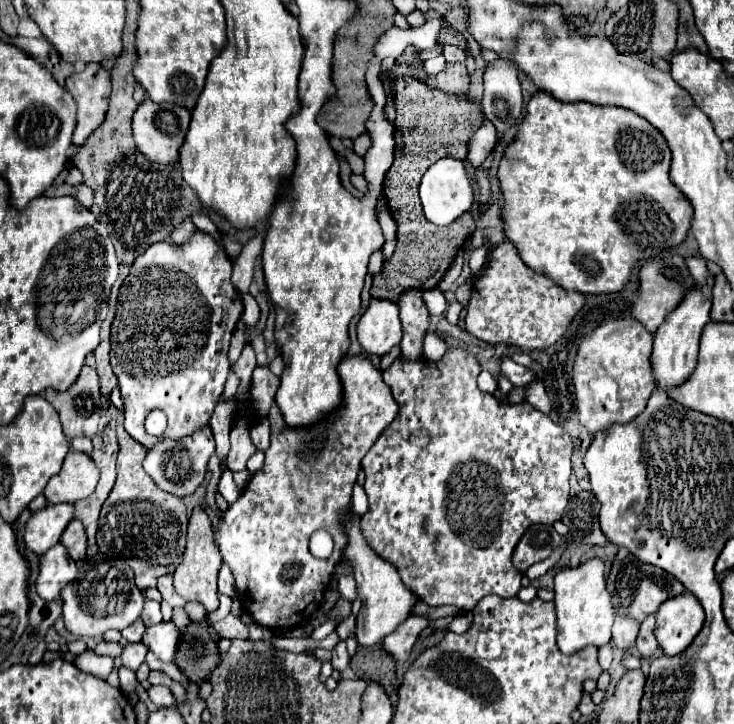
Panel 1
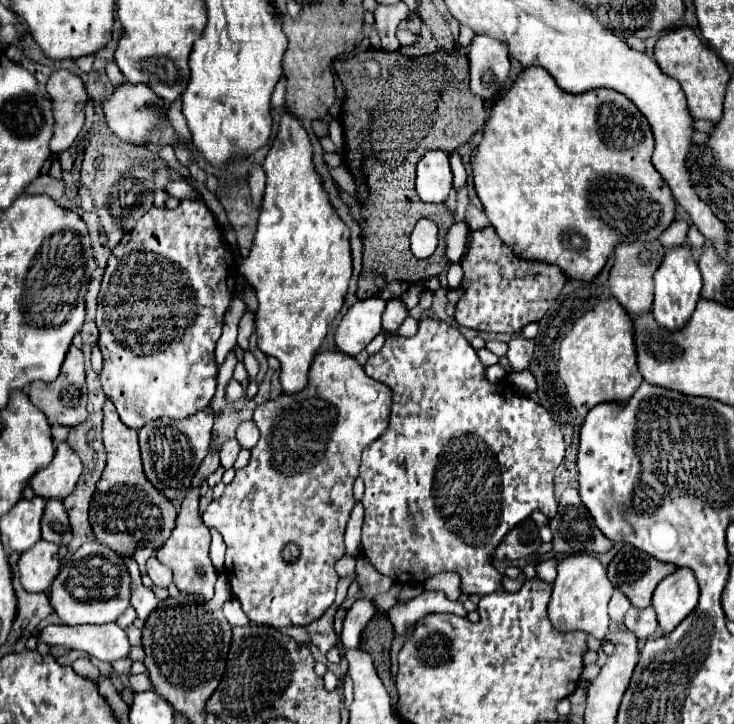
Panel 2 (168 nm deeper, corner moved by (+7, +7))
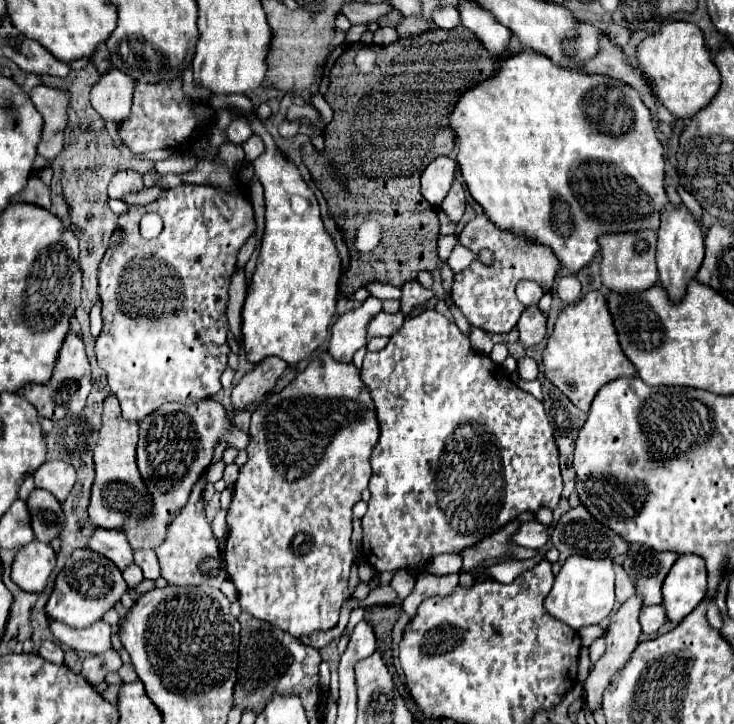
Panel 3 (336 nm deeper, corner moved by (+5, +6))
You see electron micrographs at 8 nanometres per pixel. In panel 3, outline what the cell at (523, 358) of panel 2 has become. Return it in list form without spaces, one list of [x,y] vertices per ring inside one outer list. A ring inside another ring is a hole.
[[[529,306],[519,318],[519,344],[525,348],[537,346],[545,338],[545,318],[541,316],[537,306]]]

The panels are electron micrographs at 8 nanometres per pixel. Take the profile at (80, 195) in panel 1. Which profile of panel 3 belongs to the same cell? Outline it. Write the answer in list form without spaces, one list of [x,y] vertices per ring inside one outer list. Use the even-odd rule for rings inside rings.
[[[33,174],[27,182],[27,186],[13,198],[13,202],[29,202],[43,208],[51,208],[51,190],[41,182],[37,174]]]

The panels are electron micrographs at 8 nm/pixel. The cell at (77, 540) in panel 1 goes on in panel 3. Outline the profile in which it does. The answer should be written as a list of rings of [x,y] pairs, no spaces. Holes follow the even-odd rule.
[[[35,488],[27,500],[27,506],[31,512],[31,524],[33,524],[35,538],[39,542],[51,544],[51,540],[55,540],[61,534],[63,520],[65,520],[59,500],[51,492]]]

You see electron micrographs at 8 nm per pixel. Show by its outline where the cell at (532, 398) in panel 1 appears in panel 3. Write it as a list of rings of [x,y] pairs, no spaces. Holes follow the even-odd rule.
[[[527,356],[519,358],[519,360],[517,360],[517,368],[519,368],[521,380],[527,380],[527,382],[537,380],[537,372],[539,372],[539,370],[537,370],[537,364],[535,364],[533,358],[527,358]]]

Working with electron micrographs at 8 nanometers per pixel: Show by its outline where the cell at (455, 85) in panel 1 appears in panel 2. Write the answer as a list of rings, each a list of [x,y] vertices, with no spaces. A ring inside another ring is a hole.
[[[419,37],[413,45],[409,45],[409,47],[399,47],[399,51],[403,53],[403,55],[425,55],[425,53],[433,53],[433,51],[437,51],[437,49],[441,49],[441,45],[439,45],[439,41],[437,39],[425,39],[425,37]]]

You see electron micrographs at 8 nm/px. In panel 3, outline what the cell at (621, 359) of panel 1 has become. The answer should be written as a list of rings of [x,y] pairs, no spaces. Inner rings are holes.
[[[589,292],[573,306],[569,304],[563,308],[543,352],[543,366],[545,376],[583,412],[589,412],[589,406],[603,384],[637,374],[635,366],[623,356],[603,292]]]

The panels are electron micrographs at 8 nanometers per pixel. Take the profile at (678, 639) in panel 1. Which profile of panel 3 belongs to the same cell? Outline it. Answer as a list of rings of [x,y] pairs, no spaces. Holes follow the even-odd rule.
[[[685,554],[663,582],[663,608],[667,620],[679,624],[707,594],[707,570],[701,556]]]

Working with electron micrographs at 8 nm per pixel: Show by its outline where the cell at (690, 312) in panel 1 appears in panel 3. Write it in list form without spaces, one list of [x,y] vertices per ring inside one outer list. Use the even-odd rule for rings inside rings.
[[[669,204],[663,210],[661,216],[661,228],[657,230],[659,234],[659,242],[657,242],[657,270],[659,270],[659,286],[667,292],[667,298],[673,304],[679,304],[685,298],[687,286],[689,282],[697,276],[701,262],[703,262],[703,254],[705,254],[705,246],[703,246],[703,234],[701,234],[701,226],[693,220],[691,212],[681,206],[679,210],[673,208],[673,204]]]

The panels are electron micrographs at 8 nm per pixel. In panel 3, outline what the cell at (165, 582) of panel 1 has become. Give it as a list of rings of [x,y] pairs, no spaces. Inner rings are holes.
[[[135,552],[135,564],[141,566],[145,578],[149,580],[157,580],[161,576],[161,566],[159,566],[159,560],[155,556],[155,552]]]

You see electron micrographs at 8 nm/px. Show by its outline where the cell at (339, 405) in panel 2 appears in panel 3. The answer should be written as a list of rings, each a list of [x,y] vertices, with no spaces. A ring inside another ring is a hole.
[[[323,352],[315,360],[307,364],[303,372],[295,376],[295,380],[285,386],[277,394],[269,394],[263,404],[253,412],[251,416],[251,430],[249,430],[251,442],[247,446],[249,460],[241,466],[239,480],[237,480],[237,490],[233,494],[229,512],[227,512],[227,542],[225,542],[225,562],[227,562],[227,574],[231,582],[237,588],[239,594],[239,604],[243,612],[249,612],[251,616],[259,620],[267,620],[269,624],[275,624],[277,628],[289,632],[295,638],[309,636],[311,632],[317,630],[329,630],[337,624],[339,620],[339,608],[349,598],[347,590],[347,580],[349,580],[349,570],[353,564],[353,552],[351,552],[351,508],[361,500],[361,492],[369,484],[371,476],[371,466],[369,466],[369,456],[371,450],[375,448],[379,440],[379,420],[377,420],[377,408],[375,402],[371,400],[371,392],[367,390],[367,384],[361,380],[361,372],[355,364],[345,364],[333,360],[329,352]]]

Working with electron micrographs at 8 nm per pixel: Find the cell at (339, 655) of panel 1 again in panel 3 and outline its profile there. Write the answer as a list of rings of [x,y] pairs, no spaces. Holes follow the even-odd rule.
[[[327,630],[327,632],[313,632],[311,636],[303,636],[301,640],[303,640],[303,644],[307,644],[307,646],[313,646],[313,648],[317,648],[317,650],[321,650],[323,646],[327,646],[333,638],[337,638],[337,636],[341,636],[343,634],[343,630]]]

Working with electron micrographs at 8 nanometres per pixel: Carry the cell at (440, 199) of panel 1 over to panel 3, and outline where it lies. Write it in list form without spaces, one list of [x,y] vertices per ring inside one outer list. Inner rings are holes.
[[[447,156],[435,158],[421,174],[421,194],[433,206],[439,206],[447,196],[455,178],[455,160]]]

